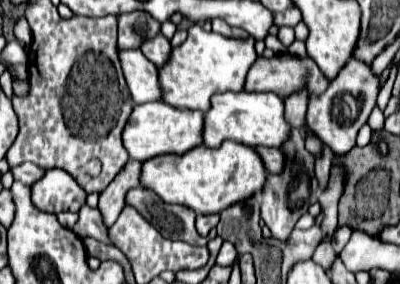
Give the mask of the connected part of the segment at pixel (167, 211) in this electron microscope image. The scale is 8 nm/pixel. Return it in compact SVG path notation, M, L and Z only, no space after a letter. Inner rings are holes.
M131 188L125 194L125 204L133 206L145 220L165 238L177 238L193 246L207 246L209 238L201 238L195 230L195 212L185 206L165 204L149 188Z

